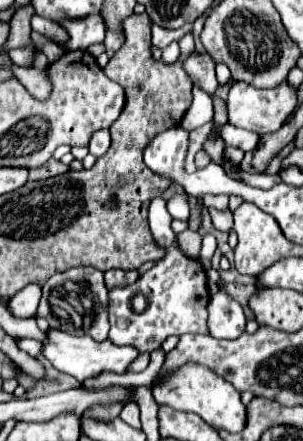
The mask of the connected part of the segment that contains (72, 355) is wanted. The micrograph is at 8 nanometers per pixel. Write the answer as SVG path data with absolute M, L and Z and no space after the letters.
M49 328L47 338L43 340L43 356L59 370L65 374L75 376L79 382L85 382L91 376L101 374L103 370L115 372L115 374L125 374L127 366L135 360L135 356L139 352L135 352L135 348L131 346L115 346L111 340L105 342L95 342L91 340L91 336L73 336L55 328Z

